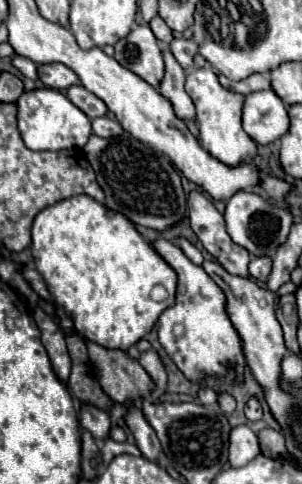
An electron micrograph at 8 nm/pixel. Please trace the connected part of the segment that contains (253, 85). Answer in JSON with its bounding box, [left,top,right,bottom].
[218,73,270,95]

